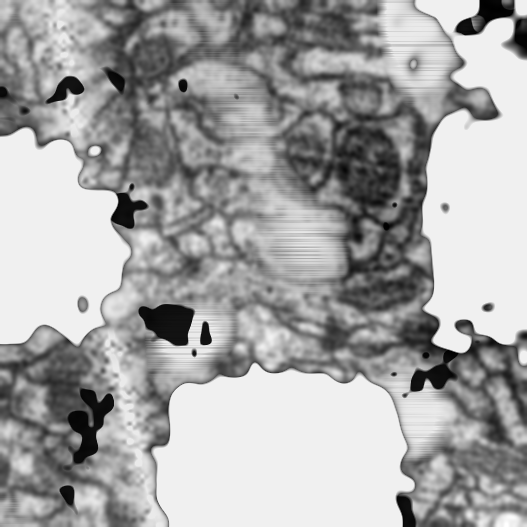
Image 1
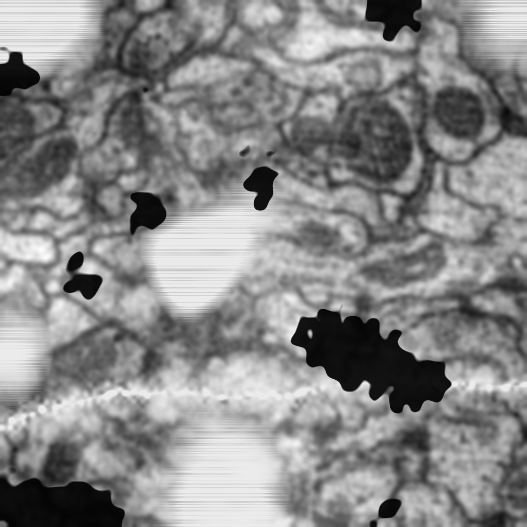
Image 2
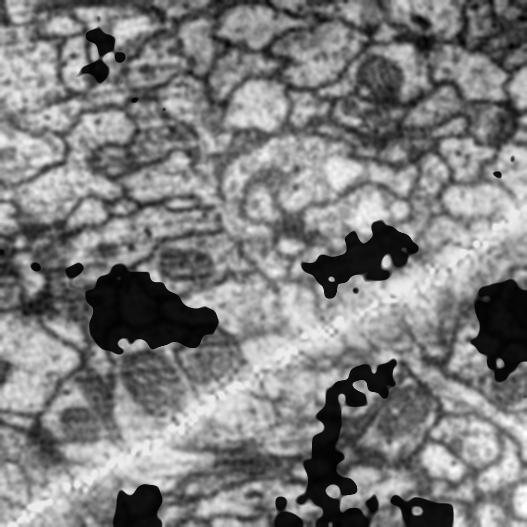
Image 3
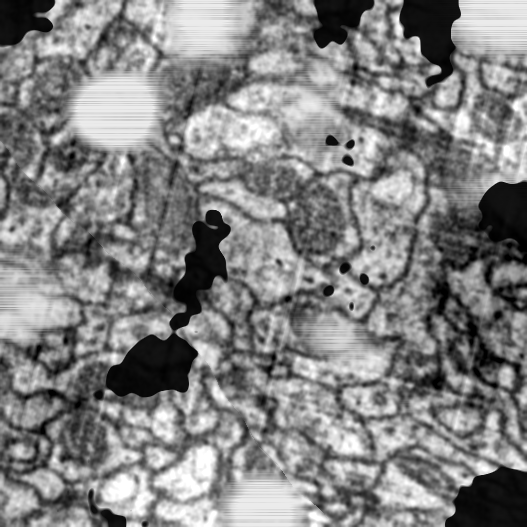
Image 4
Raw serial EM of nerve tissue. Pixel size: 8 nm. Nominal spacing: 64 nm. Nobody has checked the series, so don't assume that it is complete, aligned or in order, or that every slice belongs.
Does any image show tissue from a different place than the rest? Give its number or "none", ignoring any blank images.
none

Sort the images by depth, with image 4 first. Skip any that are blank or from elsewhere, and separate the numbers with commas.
4, 3, 1, 2

